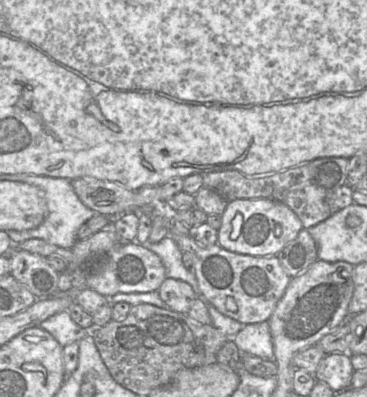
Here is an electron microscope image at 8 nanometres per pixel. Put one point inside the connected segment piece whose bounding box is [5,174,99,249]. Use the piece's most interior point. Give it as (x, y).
(66, 213)

